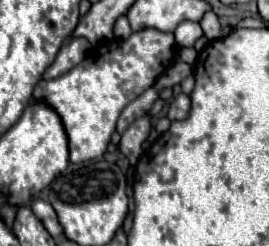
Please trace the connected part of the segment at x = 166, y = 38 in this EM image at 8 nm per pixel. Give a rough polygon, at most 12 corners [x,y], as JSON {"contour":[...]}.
{"contour":[[133,32],[35,86],[71,162],[105,154],[121,110],[171,66],[173,34]]}

